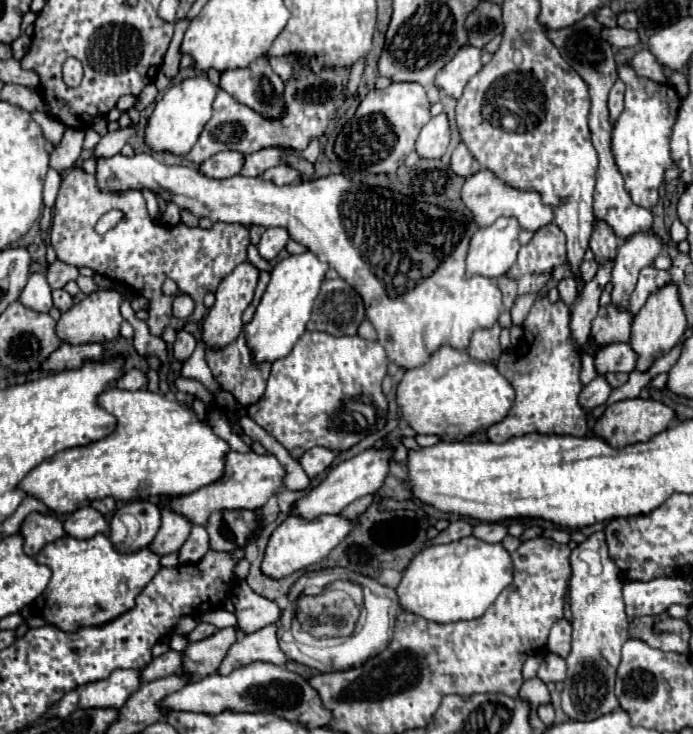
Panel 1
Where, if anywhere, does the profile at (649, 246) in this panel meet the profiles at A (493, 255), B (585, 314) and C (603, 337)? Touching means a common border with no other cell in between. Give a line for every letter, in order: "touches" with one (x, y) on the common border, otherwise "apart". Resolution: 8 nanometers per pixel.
A: apart
B: touches (611, 271)
C: touches (619, 308)

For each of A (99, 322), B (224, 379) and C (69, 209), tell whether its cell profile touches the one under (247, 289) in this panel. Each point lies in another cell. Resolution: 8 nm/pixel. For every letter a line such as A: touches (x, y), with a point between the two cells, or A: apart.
A: apart
B: touches (224, 346)
C: touches (229, 274)

